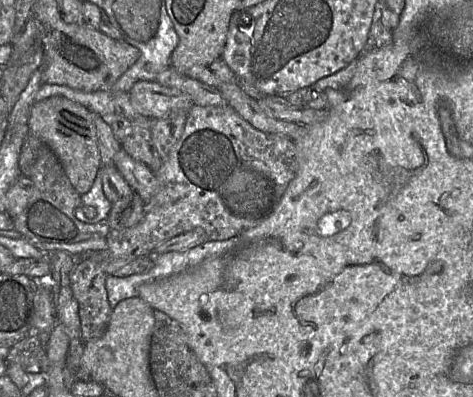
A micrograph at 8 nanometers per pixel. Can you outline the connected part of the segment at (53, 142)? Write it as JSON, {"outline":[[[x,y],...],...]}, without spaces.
{"outline":[[[61,96],[34,102],[29,115],[29,133],[19,155],[18,165],[21,175],[28,177],[36,161],[40,140],[57,156],[74,189],[80,195],[87,193],[102,165],[94,114],[81,104]]]}

